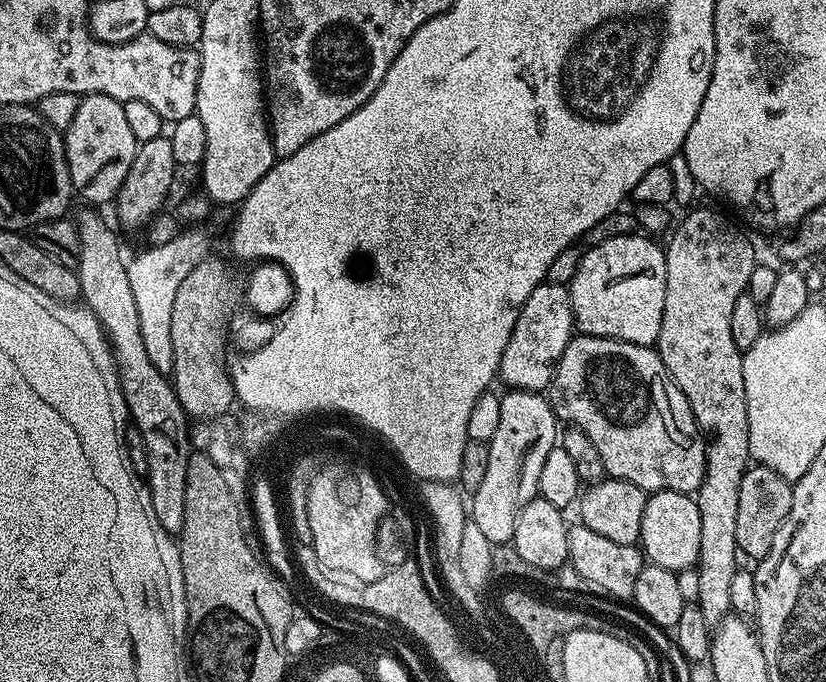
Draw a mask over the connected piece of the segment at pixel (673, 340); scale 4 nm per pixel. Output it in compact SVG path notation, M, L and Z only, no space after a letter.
M693 207L680 225L671 229L664 248L666 258L666 298L662 306L662 330L654 345L670 378L686 394L690 410L704 437L706 466L700 489L694 494L698 506L698 518L702 518L702 546L695 569L698 574L698 603L702 618L710 626L723 623L732 612L730 586L738 571L736 535L738 534L738 498L742 490L742 478L750 470L750 422L746 402L746 382L742 378L744 358L742 349L734 346L734 334L730 334L730 313L734 302L745 295L750 274L755 270L758 257L752 244L723 216L712 208Z

